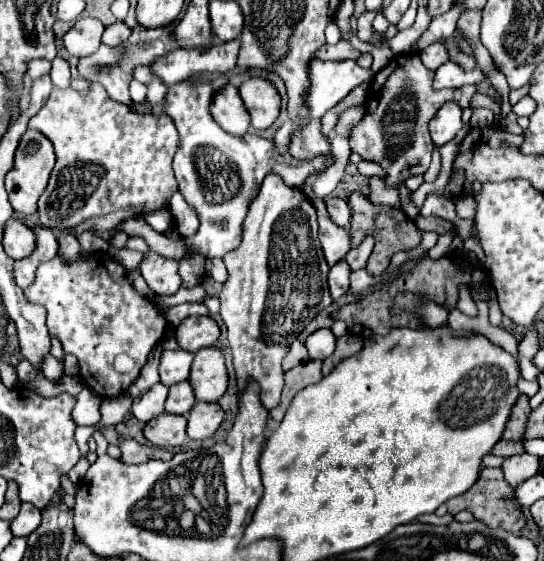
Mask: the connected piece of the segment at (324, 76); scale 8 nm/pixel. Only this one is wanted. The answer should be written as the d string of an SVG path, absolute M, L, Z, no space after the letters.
M355 61L309 63L309 91L305 95L309 119L323 117L323 113L337 105L353 87L369 81L371 77L373 71L361 69Z

